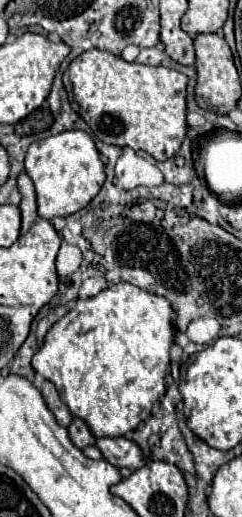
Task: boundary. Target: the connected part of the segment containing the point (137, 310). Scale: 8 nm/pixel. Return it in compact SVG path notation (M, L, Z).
M113 284L93 298L77 300L75 308L47 332L43 346L33 356L33 368L55 384L69 412L81 418L95 438L125 436L149 416L153 404L167 392L165 378L171 364L175 332L175 308L171 308L167 298L133 284Z

